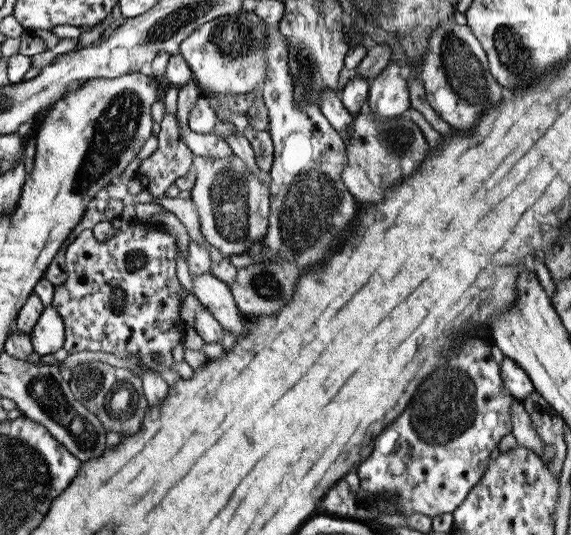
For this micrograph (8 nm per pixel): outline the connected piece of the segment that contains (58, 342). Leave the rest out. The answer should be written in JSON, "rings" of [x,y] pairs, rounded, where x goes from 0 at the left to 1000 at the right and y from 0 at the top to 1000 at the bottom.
{"rings":[[[82,572],[51,628],[61,660],[79,671],[112,650],[117,632],[112,594],[98,576]]]}

